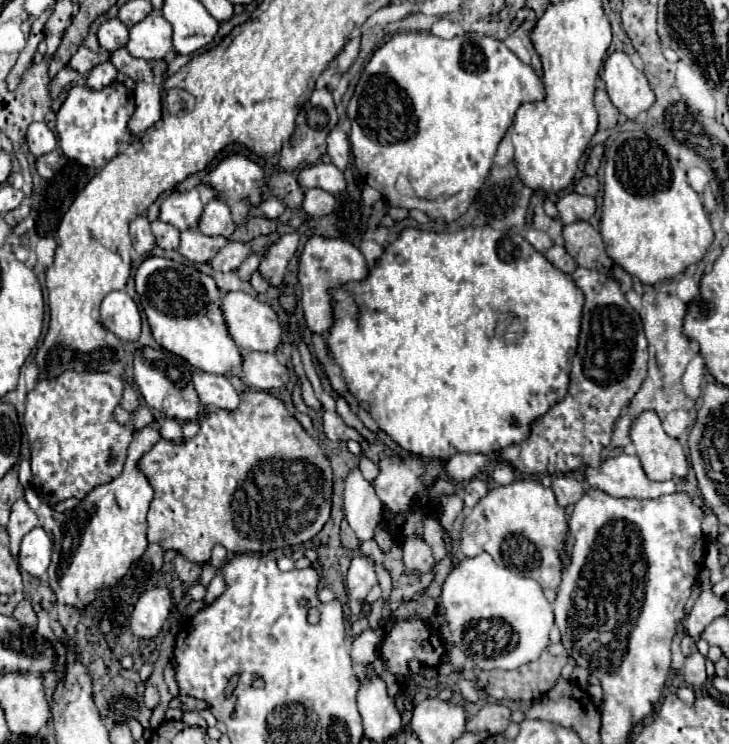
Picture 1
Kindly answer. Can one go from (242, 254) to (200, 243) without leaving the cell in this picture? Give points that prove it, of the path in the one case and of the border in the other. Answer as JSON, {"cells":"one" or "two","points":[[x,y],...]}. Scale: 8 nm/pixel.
{"cells":"two","points":[[209,263],[209,261],[213,257],[215,257],[215,255],[224,246],[226,246],[226,244],[229,241]]}

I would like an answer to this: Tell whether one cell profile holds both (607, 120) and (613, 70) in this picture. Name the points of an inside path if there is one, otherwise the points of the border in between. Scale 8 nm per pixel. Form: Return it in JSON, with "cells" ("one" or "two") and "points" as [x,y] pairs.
{"cells":"two","points":[[600,76],[605,84],[610,100],[621,112],[622,118]]}

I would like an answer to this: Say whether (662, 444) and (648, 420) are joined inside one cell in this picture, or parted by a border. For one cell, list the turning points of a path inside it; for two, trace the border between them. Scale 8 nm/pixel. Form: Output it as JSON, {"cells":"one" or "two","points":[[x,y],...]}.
{"cells":"one","points":[[659,433]]}

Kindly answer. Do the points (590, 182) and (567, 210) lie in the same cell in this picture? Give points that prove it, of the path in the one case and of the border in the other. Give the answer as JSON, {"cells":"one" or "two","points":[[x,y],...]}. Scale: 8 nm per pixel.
{"cells":"two","points":[[571,189],[573,191],[576,191],[578,194],[595,197]]}

